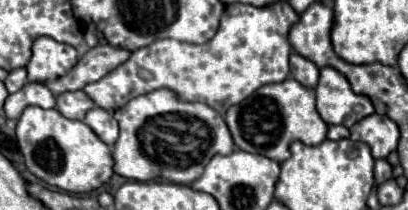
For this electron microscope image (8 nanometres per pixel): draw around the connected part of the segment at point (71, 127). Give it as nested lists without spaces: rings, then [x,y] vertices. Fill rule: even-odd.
[[[28,106],[18,120],[16,140],[26,168],[48,186],[56,186],[72,194],[86,194],[106,184],[114,174],[110,146],[104,144],[84,122],[64,118],[54,108],[44,110],[38,106]]]

